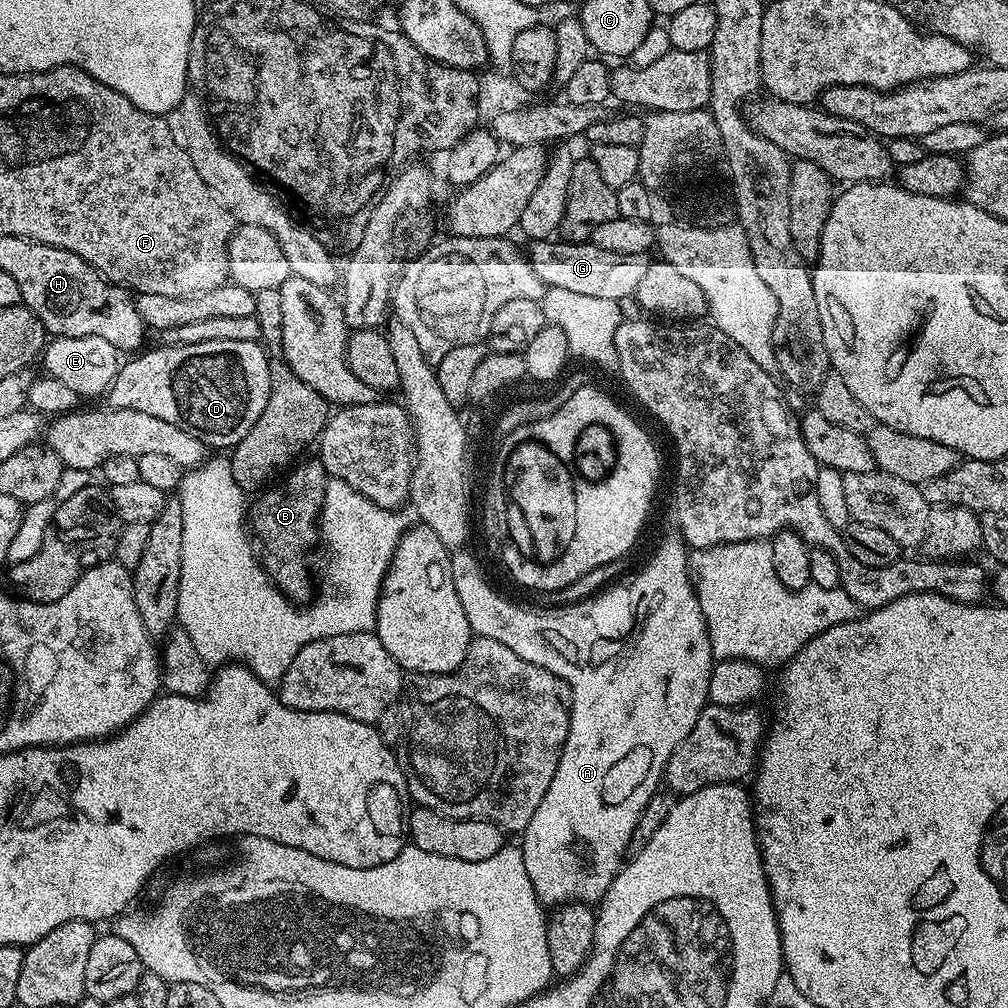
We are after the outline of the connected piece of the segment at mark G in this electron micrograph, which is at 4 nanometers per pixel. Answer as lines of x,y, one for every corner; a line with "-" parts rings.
560,238
534,240
527,245
526,255
534,266
534,274
542,278
549,288
571,290
574,294
587,294
593,298
610,298
617,302
635,297
638,282
642,282
650,260
645,254
614,254
598,245
585,242
569,244

